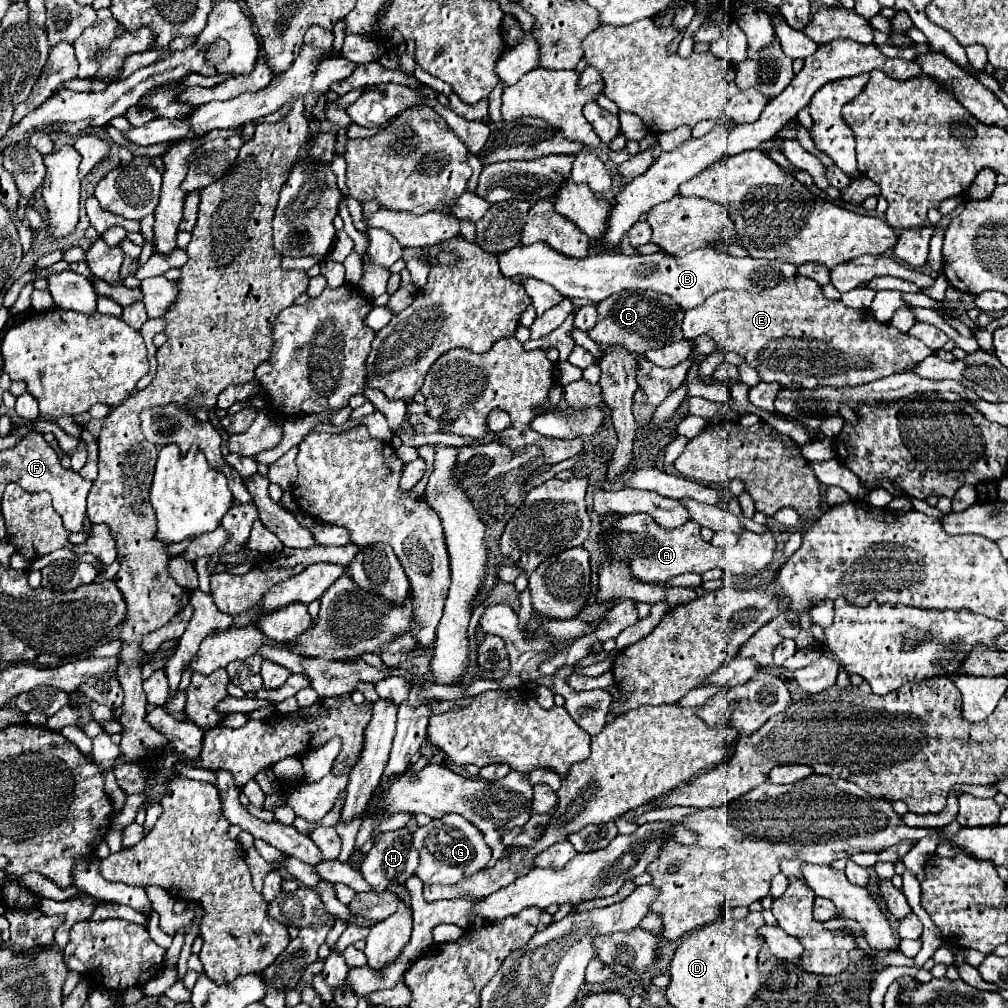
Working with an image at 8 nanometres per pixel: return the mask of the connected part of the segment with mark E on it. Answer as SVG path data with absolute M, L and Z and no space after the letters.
M789 277L773 289L761 293L749 291L719 291L695 309L685 311L683 337L693 341L701 335L711 335L719 349L731 349L745 357L747 365L757 369L763 381L777 381L785 389L815 389L821 385L855 387L883 379L895 373L911 371L919 361L933 355L933 351L893 325L879 323L867 309L851 309L843 301L831 301L823 295L821 287L807 277Z

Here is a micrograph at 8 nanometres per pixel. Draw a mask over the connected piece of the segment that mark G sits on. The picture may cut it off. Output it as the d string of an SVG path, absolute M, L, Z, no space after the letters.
M447 813L441 819L433 819L429 825L419 827L413 835L413 845L419 851L419 867L415 873L425 885L455 885L457 881L483 869L491 859L491 849L483 841L483 833L455 813Z

